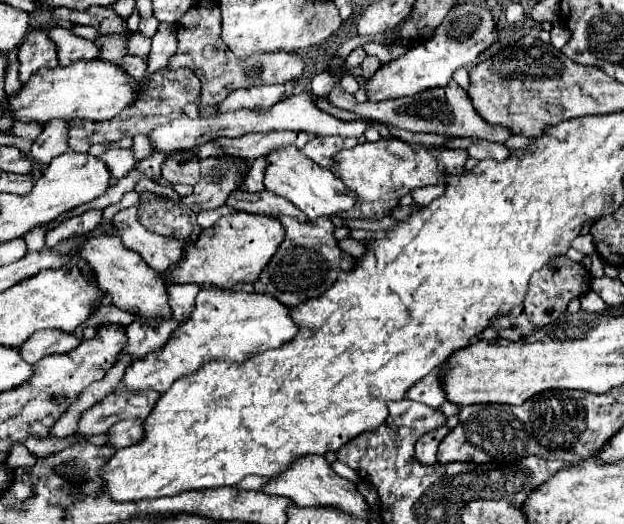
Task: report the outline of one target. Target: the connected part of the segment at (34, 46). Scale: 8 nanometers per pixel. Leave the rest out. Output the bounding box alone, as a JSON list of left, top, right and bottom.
[19,30,57,82]

